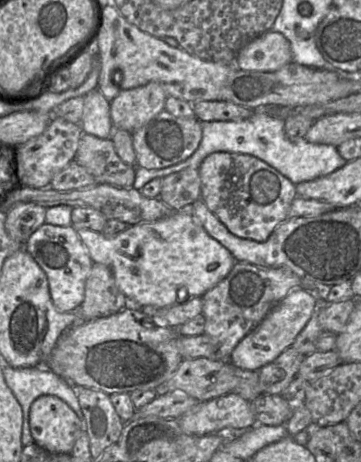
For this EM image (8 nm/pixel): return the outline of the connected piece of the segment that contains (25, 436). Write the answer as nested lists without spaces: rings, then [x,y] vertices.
[[[3,365],[5,382],[20,403],[23,412],[22,445],[34,443],[30,425],[29,412],[35,399],[41,395],[54,395],[65,401],[85,424],[84,415],[78,402],[75,387],[50,369],[42,366],[15,368]]]

